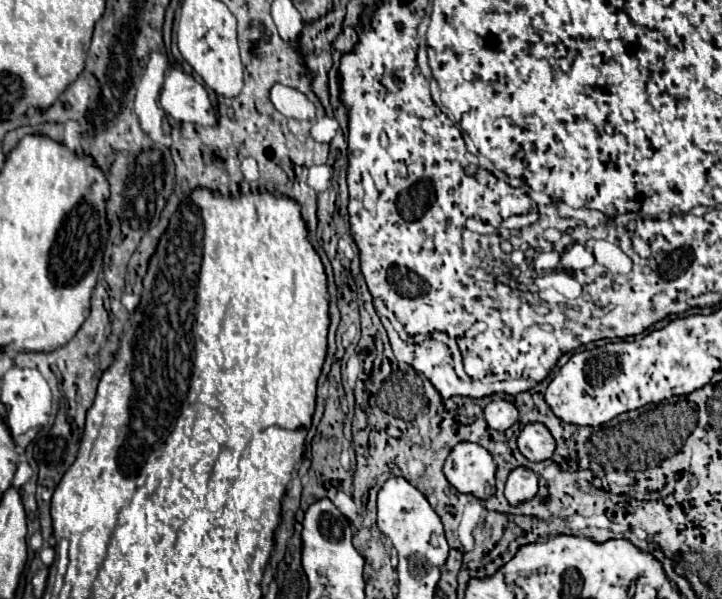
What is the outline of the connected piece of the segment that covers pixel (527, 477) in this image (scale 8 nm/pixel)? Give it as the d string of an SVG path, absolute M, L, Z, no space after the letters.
M516 468L510 472L506 482L506 492L504 492L510 506L518 506L532 500L536 492L538 492L538 478L532 470Z

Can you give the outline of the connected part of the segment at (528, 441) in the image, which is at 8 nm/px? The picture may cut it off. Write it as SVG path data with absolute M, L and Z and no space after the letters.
M528 424L518 436L518 448L530 462L552 458L556 442L544 424Z

